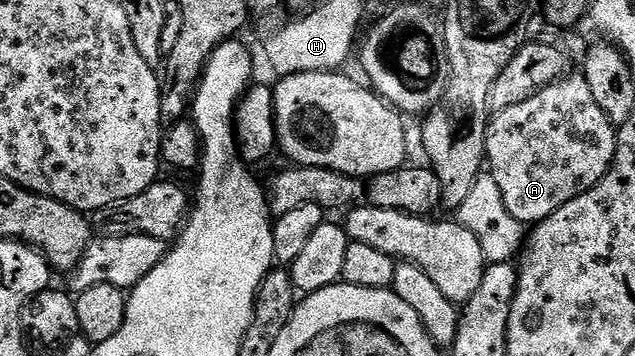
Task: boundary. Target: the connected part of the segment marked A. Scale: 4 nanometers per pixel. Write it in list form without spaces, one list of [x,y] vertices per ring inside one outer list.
[[[568,73],[562,79],[557,79],[545,89],[541,89],[533,97],[521,101],[521,105],[509,105],[509,109],[494,112],[493,118],[487,123],[485,163],[489,168],[489,173],[497,181],[497,185],[501,185],[501,197],[505,197],[505,207],[509,209],[509,213],[513,213],[513,217],[517,217],[519,223],[534,225],[543,219],[548,219],[553,213],[557,213],[557,209],[561,209],[561,205],[569,205],[569,201],[573,201],[573,197],[581,197],[581,193],[593,189],[603,180],[605,173],[611,168],[611,162],[615,156],[616,134],[616,124],[611,123],[609,117],[605,117],[605,113],[601,113],[601,105],[597,105],[597,101],[593,101],[593,93],[589,90],[589,81],[582,73],[575,73],[575,75]]]

